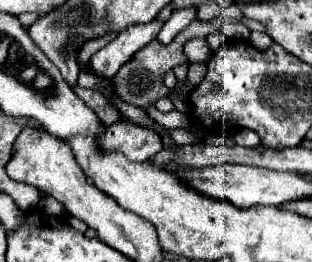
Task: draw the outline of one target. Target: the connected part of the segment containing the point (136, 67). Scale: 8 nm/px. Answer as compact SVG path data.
M194 20L186 30L182 30L182 32L172 40L170 46L162 46L162 44L158 44L156 40L150 42L150 44L144 46L140 52L136 52L134 58L132 58L130 62L126 62L126 64L120 68L120 72L112 78L112 84L114 84L116 94L118 94L124 102L134 104L134 106L140 106L140 108L146 108L148 104L154 104L158 98L166 96L166 86L162 84L162 76L164 76L168 70L172 70L172 68L176 68L176 66L188 62L188 58L184 56L184 50L182 50L184 44L186 44L190 38L208 36L208 34L212 34L212 32L218 32L218 20L212 22L212 24L208 24L208 26L204 26L202 22Z

